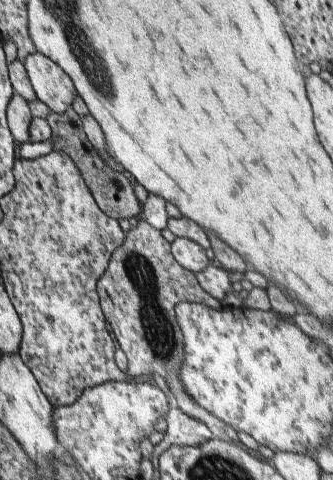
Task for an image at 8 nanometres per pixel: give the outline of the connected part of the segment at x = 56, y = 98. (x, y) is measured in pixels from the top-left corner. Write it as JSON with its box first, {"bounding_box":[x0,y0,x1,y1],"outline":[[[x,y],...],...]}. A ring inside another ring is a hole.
{"bounding_box":[24,52,78,114],"outline":[[[35,52],[24,60],[24,66],[36,96],[47,104],[51,112],[64,114],[71,108],[78,91],[72,76],[60,64],[53,63],[41,52]]]}

